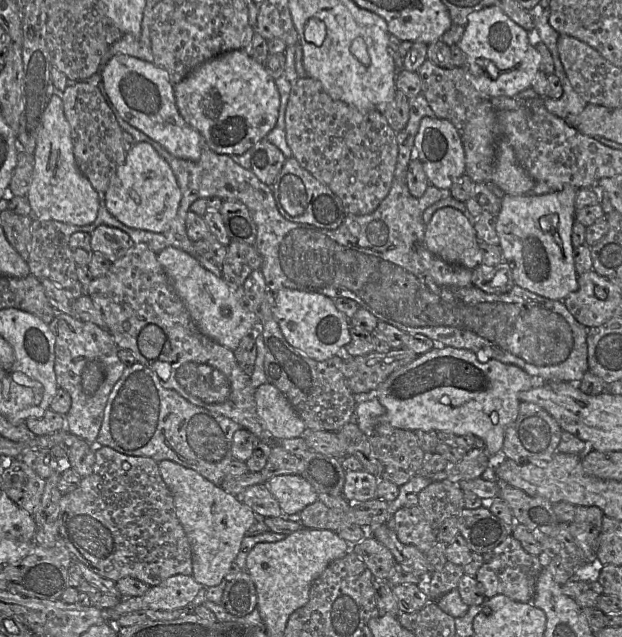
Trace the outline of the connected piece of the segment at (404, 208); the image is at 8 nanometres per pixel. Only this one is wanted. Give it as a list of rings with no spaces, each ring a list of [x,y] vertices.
[[[419,94],[408,99],[410,113],[406,127],[397,133],[398,160],[391,190],[379,207],[368,215],[347,215],[343,224],[336,230],[319,229],[312,225],[293,223],[286,220],[279,212],[273,192],[269,186],[262,183],[251,170],[246,170],[235,163],[230,155],[215,153],[205,143],[200,158],[197,161],[177,158],[163,146],[149,138],[140,130],[123,120],[114,106],[108,106],[123,131],[131,134],[137,142],[147,142],[158,154],[167,161],[173,170],[182,192],[181,204],[171,227],[163,233],[155,233],[127,227],[106,209],[104,193],[99,194],[99,210],[95,221],[86,226],[75,226],[68,223],[52,221],[65,236],[77,232],[91,233],[99,225],[108,225],[127,233],[135,244],[146,244],[152,251],[159,253],[167,247],[180,249],[194,257],[208,271],[223,278],[221,267],[216,266],[201,256],[194,247],[194,242],[188,237],[186,229],[187,214],[192,203],[200,198],[219,197],[224,200],[236,200],[243,203],[250,211],[256,227],[257,240],[255,248],[262,258],[261,272],[266,286],[273,293],[281,289],[296,289],[325,295],[333,300],[349,298],[359,307],[372,313],[379,321],[388,323],[409,335],[424,335],[436,344],[474,352],[481,362],[496,359],[506,364],[520,367],[531,377],[537,379],[537,384],[545,382],[578,383],[589,370],[587,336],[588,328],[578,322],[567,309],[563,301],[551,300],[525,290],[516,284],[502,294],[490,294],[481,291],[476,286],[456,288],[436,284],[425,274],[419,262],[419,245],[423,245],[426,225],[423,221],[424,211],[448,195],[437,187],[428,185],[421,198],[414,198],[408,189],[406,175],[411,160],[417,159],[414,146],[415,137],[424,117],[436,117],[424,95]]]

